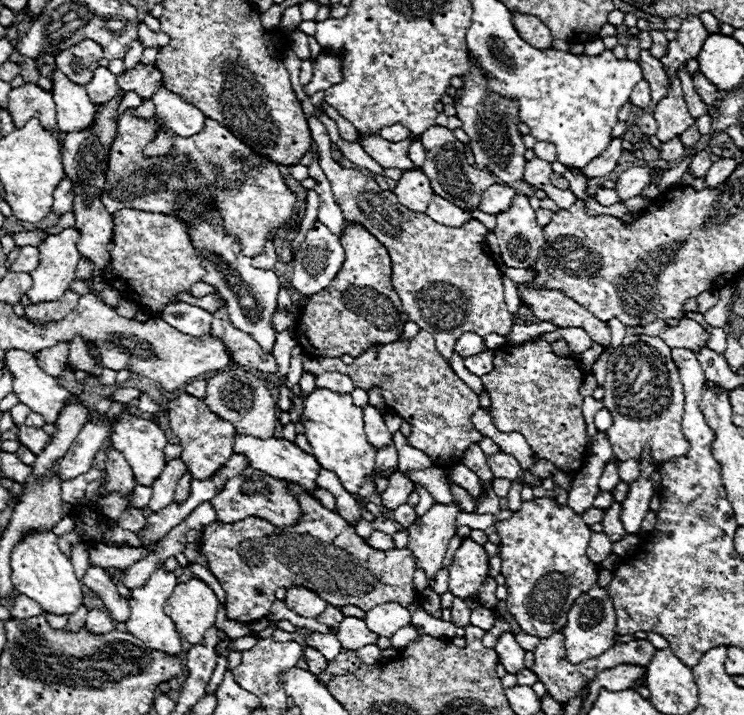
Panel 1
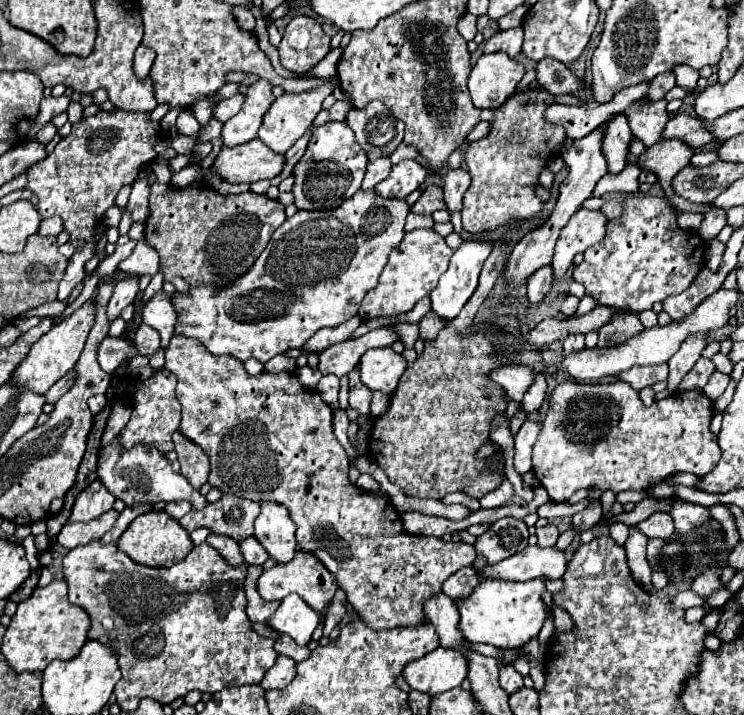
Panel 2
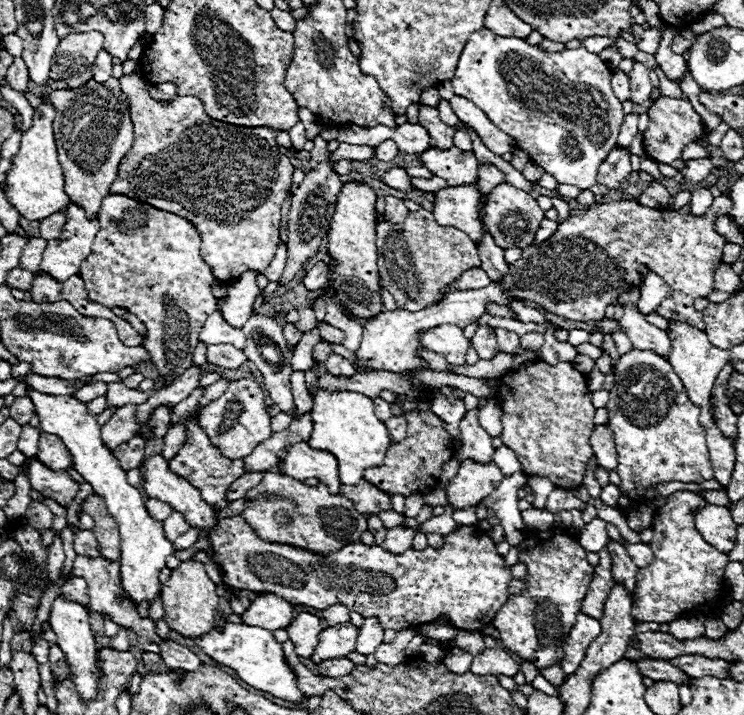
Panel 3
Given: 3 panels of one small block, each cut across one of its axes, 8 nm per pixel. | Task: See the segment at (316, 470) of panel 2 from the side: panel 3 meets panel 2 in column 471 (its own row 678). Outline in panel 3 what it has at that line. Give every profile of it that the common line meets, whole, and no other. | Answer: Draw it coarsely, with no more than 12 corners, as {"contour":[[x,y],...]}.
{"contour":[[560,662],[540,670],[550,684],[562,686],[566,674],[562,674]]}

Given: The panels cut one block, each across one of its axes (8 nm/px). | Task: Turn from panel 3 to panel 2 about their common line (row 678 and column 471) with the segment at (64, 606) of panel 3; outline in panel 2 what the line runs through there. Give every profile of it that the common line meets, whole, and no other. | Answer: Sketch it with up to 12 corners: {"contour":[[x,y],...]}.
{"contour":[[482,54],[468,78],[476,108],[498,108],[524,76],[508,54]]}

